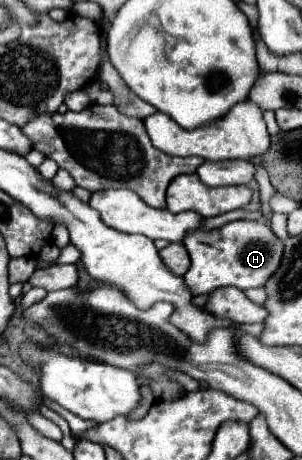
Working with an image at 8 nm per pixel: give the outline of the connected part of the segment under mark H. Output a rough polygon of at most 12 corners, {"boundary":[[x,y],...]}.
{"boundary":[[264,222],[190,230],[194,296],[264,286],[284,242]]}

